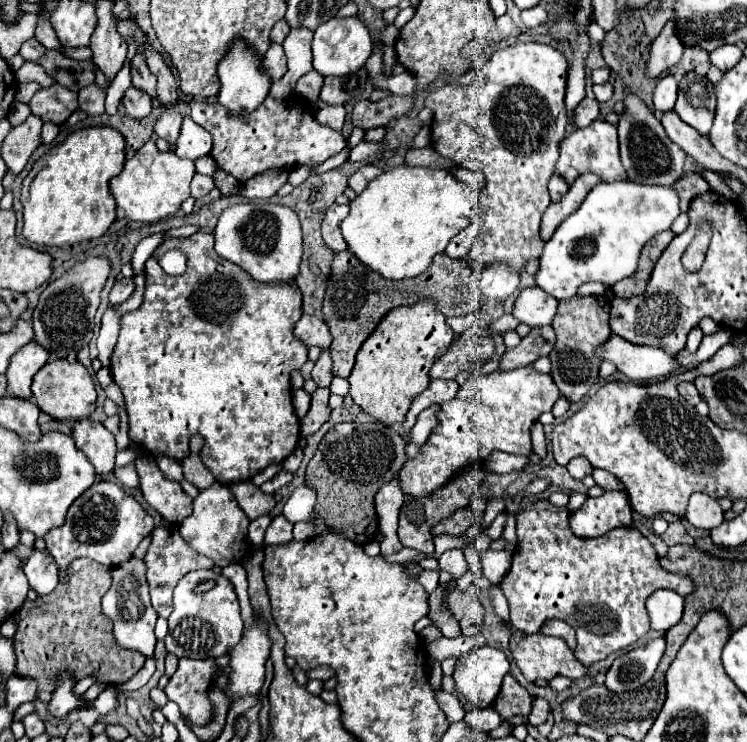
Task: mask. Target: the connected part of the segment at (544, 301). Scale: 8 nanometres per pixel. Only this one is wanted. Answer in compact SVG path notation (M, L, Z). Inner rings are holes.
M525 288L517 296L513 316L519 318L519 322L535 328L535 326L547 326L551 324L555 312L557 312L557 300L543 292L541 288Z

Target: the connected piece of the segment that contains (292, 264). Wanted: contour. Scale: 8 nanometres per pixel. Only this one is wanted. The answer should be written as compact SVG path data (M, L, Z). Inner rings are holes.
M247 202L229 206L215 228L215 252L249 272L259 282L293 282L299 274L303 242L295 212L275 202Z

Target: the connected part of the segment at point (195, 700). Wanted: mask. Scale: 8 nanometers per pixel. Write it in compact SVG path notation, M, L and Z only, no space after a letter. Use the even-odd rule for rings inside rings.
M179 660L177 672L169 678L165 694L175 702L191 724L205 726L211 720L211 702L207 698L207 688L215 678L213 660Z

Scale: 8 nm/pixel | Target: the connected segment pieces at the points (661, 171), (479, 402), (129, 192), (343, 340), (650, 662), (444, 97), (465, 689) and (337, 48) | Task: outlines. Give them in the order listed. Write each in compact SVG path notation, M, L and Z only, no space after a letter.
M625 88L625 112L619 120L619 146L621 146L621 162L627 170L629 180L637 184L657 184L657 186L673 186L683 176L683 160L685 152L667 138L661 122L653 116L653 112L643 104L641 98L629 94Z
M531 364L519 366L515 370L495 370L491 374L475 374L465 384L459 386L457 394L449 402L439 404L437 426L431 432L429 440L421 446L419 454L413 460L407 460L399 472L399 488L409 496L431 496L435 490L449 484L455 474L465 470L467 466L479 466L487 460L487 456L495 450L503 450L509 454L531 454L531 426L543 412L549 412L551 406L559 400L559 390L549 374L537 372Z
M149 140L137 156L125 162L125 168L119 176L111 180L111 192L117 200L117 206L125 210L125 216L143 224L159 222L171 218L181 204L189 198L189 184L195 176L195 162L181 160L175 152L159 152L155 142Z
M345 250L335 254L323 300L323 318L333 334L333 344L329 348L333 360L333 376L349 378L355 364L355 354L359 352L361 344L377 328L383 316L397 306L411 306L419 300L431 300L435 308L445 316L465 316L479 312L479 300L475 300L479 296L471 292L471 280L473 270L469 264L465 260L453 260L445 254L435 256L427 272L415 280L385 280L379 276L379 272L361 264L353 252Z
M665 638L649 640L647 644L629 650L613 660L611 668L607 670L605 686L613 692L635 690L643 686L657 670L657 664L665 652Z
M525 42L497 50L491 60L481 68L479 76L469 84L447 84L427 94L425 106L433 110L431 122L431 146L445 158L451 158L457 166L469 170L481 170L487 178L487 186L479 194L483 232L481 242L475 242L469 250L473 260L485 264L507 262L513 270L523 270L529 258L539 258L543 242L539 240L541 216L551 204L547 182L555 174L559 158L559 140L567 134L567 86L569 62L557 48L539 42Z
M477 646L471 654L463 656L463 660L457 660L453 672L455 688L473 704L473 708L489 708L507 672L509 660L501 650Z
M331 18L315 30L313 38L313 68L323 76L347 76L363 68L369 54L373 50L373 42L367 26L355 18Z

